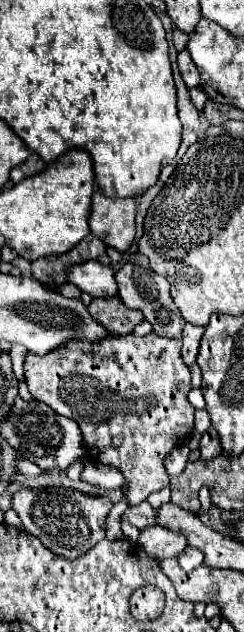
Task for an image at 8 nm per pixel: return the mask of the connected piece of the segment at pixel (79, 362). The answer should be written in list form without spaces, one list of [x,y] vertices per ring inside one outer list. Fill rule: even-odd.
[[[127,334],[101,342],[99,346],[91,346],[89,342],[67,342],[67,346],[61,346],[47,356],[27,354],[25,382],[33,398],[45,402],[57,414],[73,418],[79,424],[83,444],[91,460],[115,466],[123,472],[127,478],[123,492],[131,506],[143,502],[153,490],[157,492],[169,486],[169,476],[165,472],[163,460],[193,432],[195,412],[195,408],[187,402],[187,392],[191,390],[191,374],[181,360],[181,340],[163,338],[157,334],[143,338]]]

